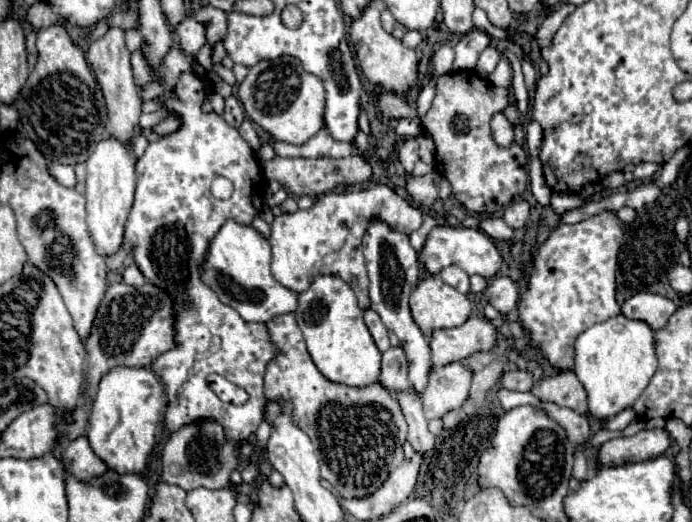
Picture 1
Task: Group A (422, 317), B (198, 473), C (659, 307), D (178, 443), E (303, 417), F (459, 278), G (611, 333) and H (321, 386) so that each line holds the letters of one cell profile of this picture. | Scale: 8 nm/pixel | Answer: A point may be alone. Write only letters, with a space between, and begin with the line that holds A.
A
B D
C
E H
F
G

